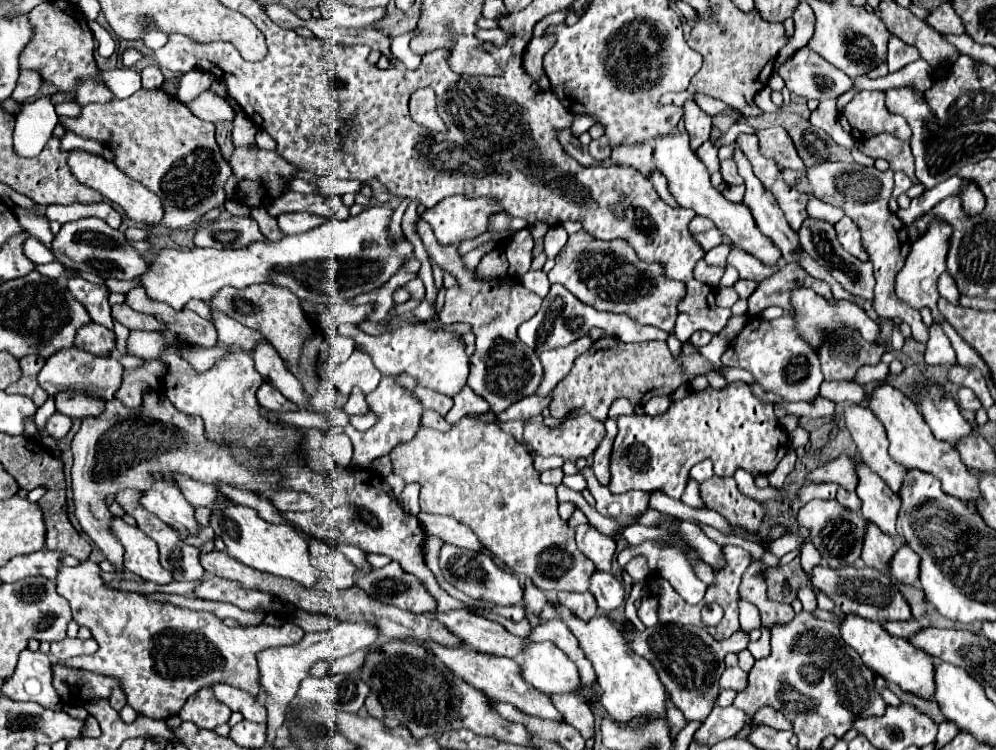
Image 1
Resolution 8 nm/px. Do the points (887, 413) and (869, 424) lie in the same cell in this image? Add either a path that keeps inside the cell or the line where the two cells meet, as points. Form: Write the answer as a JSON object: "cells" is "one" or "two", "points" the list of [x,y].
{"cells":"two","points":[[869,407],[886,429],[890,456],[896,462],[903,464],[909,469]]}

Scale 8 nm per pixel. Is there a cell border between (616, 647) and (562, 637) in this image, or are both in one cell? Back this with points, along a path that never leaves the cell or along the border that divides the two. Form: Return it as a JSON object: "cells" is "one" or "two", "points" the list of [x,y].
{"cells":"two","points":[[557,615],[559,615],[578,639],[588,660],[593,664],[597,681]]}

